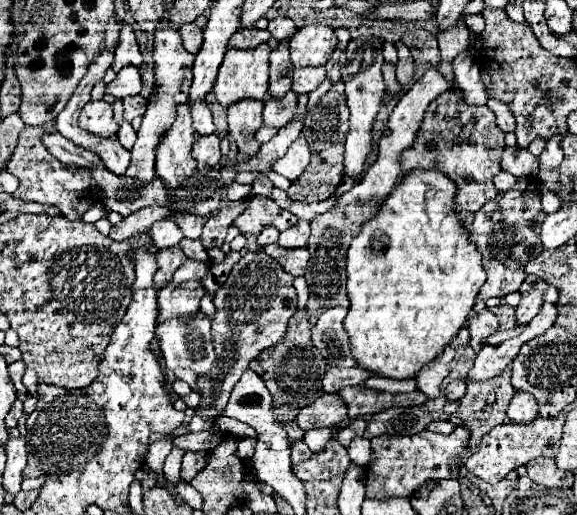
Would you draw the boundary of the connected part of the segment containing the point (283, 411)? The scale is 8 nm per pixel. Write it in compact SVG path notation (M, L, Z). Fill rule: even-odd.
M304 309L292 315L284 337L276 345L264 349L264 353L260 353L250 363L250 369L256 371L264 379L268 391L272 393L274 413L280 423L294 421L302 407L310 405L322 395L322 377L326 373L326 367L328 365L324 357L320 355L320 351L314 347L310 339L310 321Z

